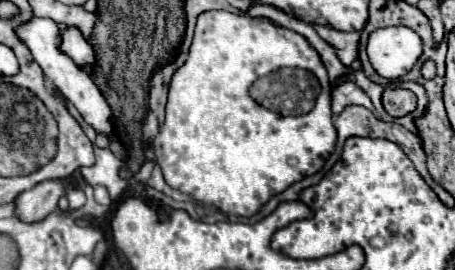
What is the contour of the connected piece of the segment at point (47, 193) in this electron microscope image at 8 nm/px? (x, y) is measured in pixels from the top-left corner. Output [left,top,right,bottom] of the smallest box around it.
[16,179,64,223]

